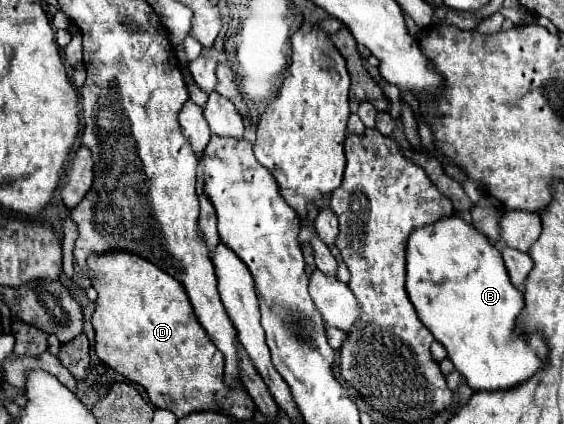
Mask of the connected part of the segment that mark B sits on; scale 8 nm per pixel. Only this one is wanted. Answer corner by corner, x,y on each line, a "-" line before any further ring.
451,215
451,217
445,217
445,219
439,219
431,225
425,225
425,227
419,227
415,229
409,239
407,239
407,279
405,279
405,289
407,289
407,295
411,299
411,303
415,305
415,311
419,315
419,319
425,323
425,327
433,333
433,337
447,349
449,353
449,359
453,361
455,369
467,379
469,387
473,391
497,391
497,389
509,389
509,387
515,387
517,383
523,383
531,377
531,373
535,373
535,369
541,369
541,365
545,363
545,357
547,357
547,349
545,349
545,341
543,337
537,337
537,335
531,335
527,339
523,337
515,337
515,319
519,315
519,311
523,309
525,301
523,301
523,293
519,289
513,287
513,283
509,281
509,275
507,275
507,269
503,265
503,257
501,253
489,243
489,239
479,233
473,225
465,223
461,217
457,215

